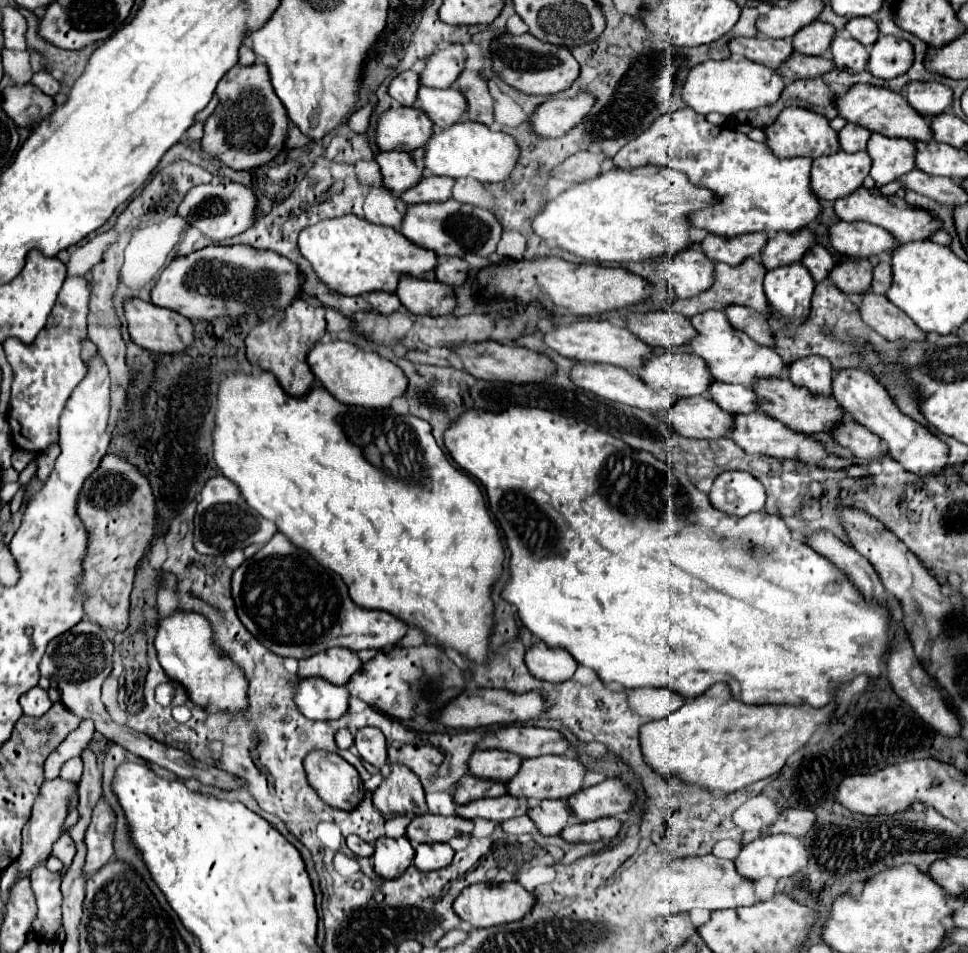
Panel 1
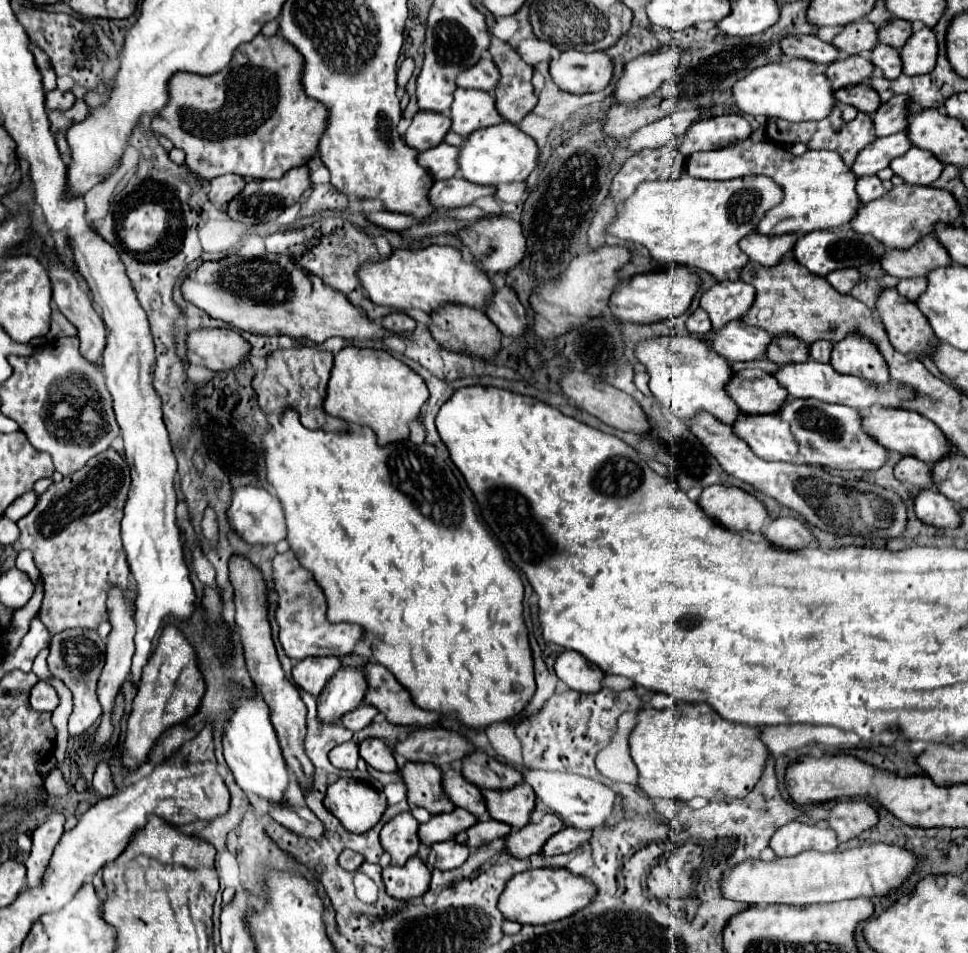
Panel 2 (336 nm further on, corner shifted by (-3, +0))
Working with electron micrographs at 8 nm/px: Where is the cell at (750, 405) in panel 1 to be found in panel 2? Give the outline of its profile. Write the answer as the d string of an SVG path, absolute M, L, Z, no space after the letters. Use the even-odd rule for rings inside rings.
M814 398L806 400L786 400L782 404L782 410L778 414L782 420L790 422L790 428L794 430L794 436L800 444L800 454L806 464L820 464L826 468L836 470L864 470L872 472L886 464L888 450L874 442L870 434L862 428L864 414L850 406L838 406L820 402Z

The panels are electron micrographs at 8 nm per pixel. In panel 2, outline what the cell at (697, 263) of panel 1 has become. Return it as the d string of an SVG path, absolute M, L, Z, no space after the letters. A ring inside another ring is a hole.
M742 280L718 282L708 292L702 294L700 306L708 312L714 330L720 330L732 320L742 320L742 316L752 308L754 298L754 286Z

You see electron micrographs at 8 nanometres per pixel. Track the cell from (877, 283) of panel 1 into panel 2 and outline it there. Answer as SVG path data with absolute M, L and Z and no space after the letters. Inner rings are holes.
M908 278L908 280L900 280L900 284L896 286L896 290L898 290L904 298L916 302L916 300L920 298L920 294L926 290L926 284L928 284L926 278Z

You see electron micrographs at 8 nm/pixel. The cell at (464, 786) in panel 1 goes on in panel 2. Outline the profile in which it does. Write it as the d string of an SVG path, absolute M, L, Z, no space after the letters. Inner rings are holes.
M404 762L400 768L402 780L410 794L412 806L422 806L430 814L444 814L454 810L454 804L442 792L440 768L424 762Z

